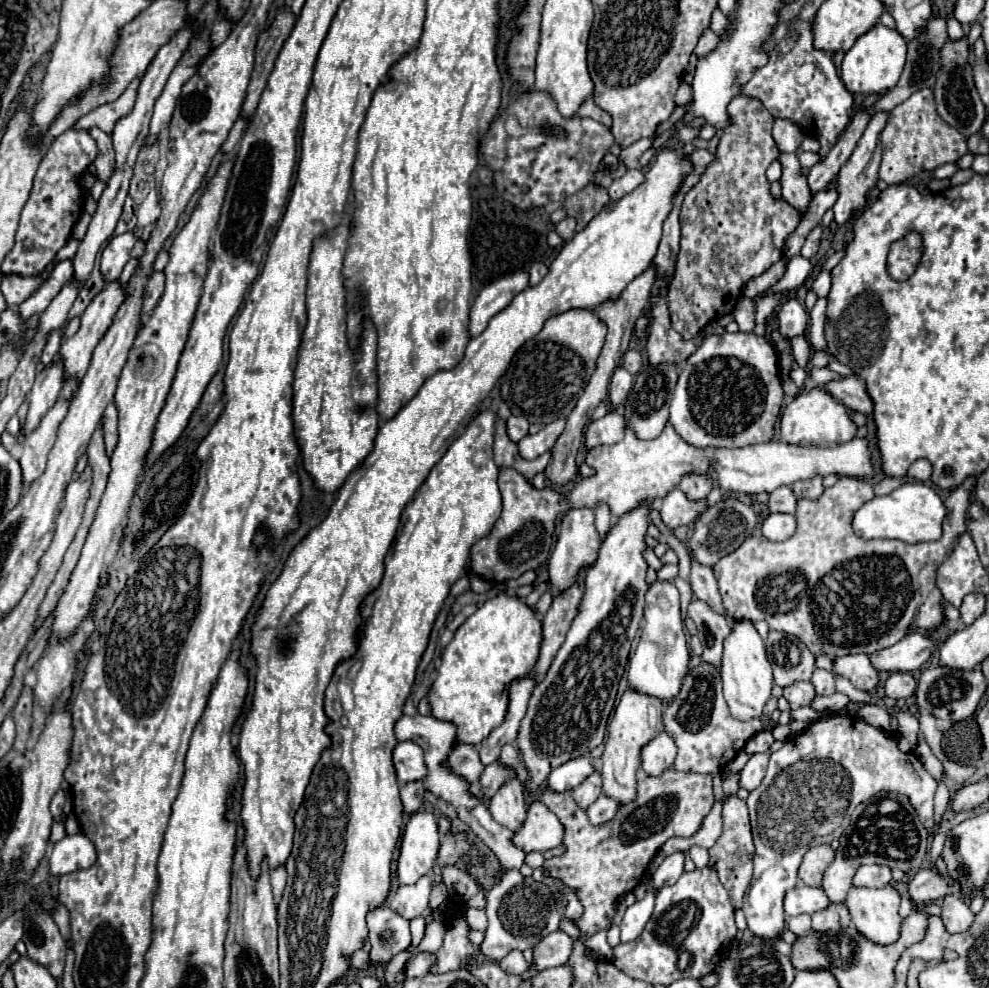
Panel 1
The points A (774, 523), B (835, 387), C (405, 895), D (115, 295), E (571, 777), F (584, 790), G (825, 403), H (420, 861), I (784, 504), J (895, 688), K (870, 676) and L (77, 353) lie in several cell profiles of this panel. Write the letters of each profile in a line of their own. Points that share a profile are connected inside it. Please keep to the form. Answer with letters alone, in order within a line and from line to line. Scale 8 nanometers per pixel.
A
B
C
D L
E
F
G
H
I
J
K

